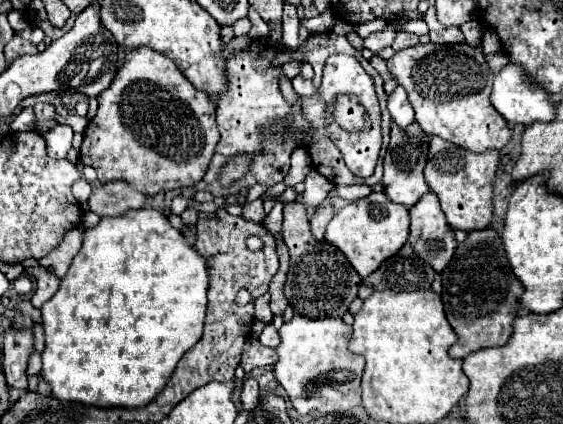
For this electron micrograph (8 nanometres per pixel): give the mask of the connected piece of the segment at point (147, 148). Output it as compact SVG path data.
M149 47L131 49L111 87L105 89L97 101L99 109L85 129L79 161L83 165L91 165L97 171L97 179L101 183L129 181L129 185L133 185L143 195L155 195L167 189L189 187L203 179L215 153L215 143L219 141L215 105L205 91L195 89L191 81L187 81L187 77L171 59Z

